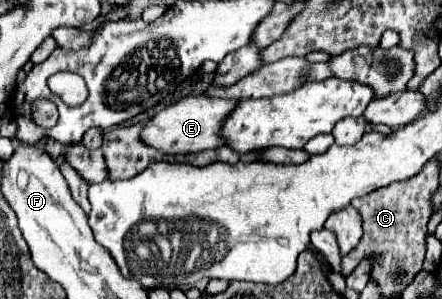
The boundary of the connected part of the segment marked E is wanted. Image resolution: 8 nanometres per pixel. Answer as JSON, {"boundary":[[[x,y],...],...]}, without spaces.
{"boundary":[[[187,96],[179,102],[163,108],[159,114],[153,116],[153,120],[145,126],[141,138],[145,144],[161,150],[163,154],[189,154],[189,152],[201,152],[207,148],[219,148],[221,138],[217,138],[217,126],[221,126],[221,118],[233,110],[233,106],[241,100],[221,100],[221,98],[209,98],[209,96]]]}

